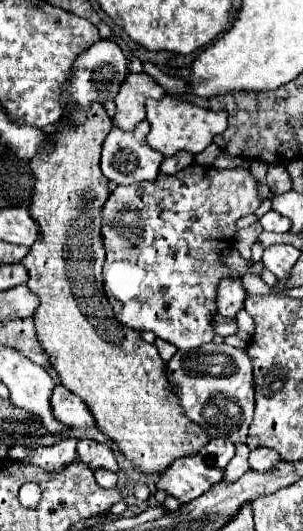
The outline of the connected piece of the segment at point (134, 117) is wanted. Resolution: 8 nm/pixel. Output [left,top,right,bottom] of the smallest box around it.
[112,74,164,130]

